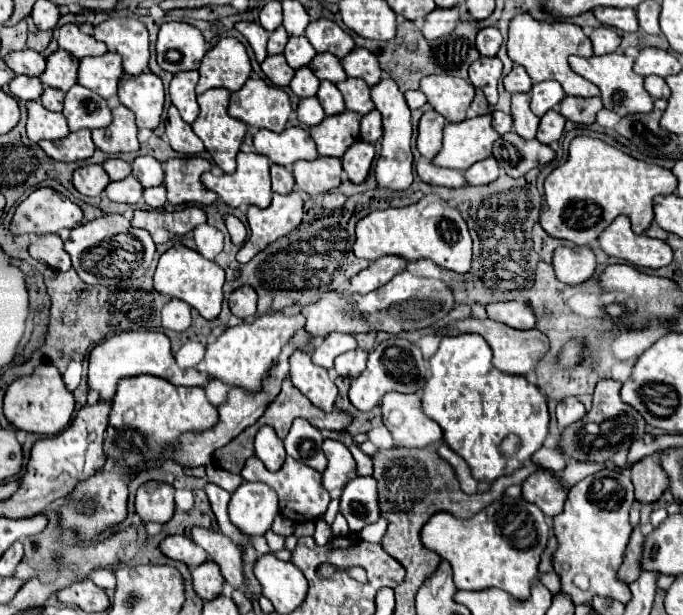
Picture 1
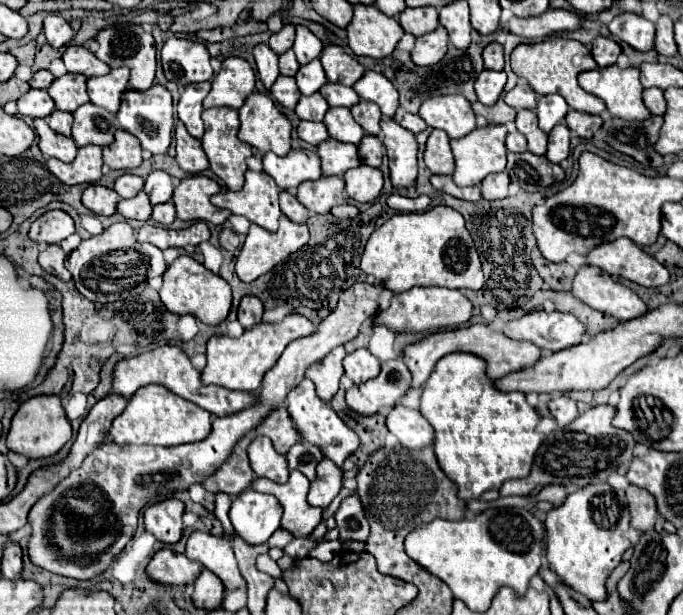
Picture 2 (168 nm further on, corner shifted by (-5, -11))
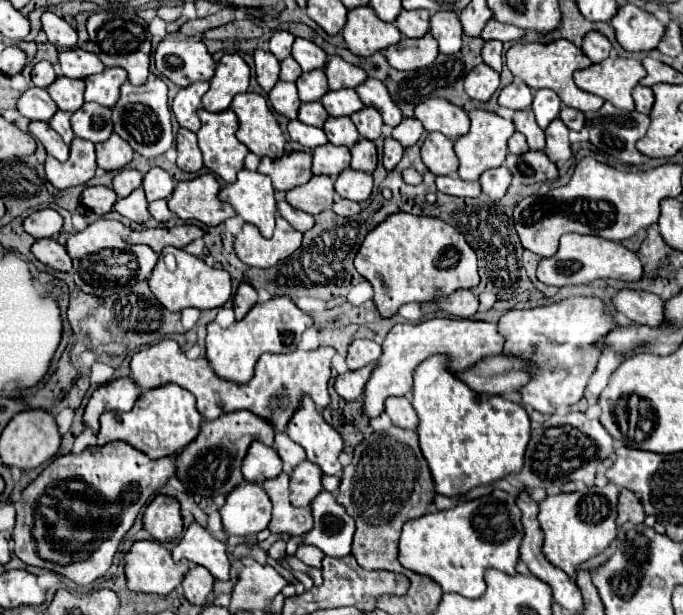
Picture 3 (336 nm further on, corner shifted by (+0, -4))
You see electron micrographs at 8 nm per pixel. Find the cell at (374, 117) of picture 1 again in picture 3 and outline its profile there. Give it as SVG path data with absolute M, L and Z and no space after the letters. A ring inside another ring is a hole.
M360 139L352 147L352 169L372 173L374 167L376 167L376 161L378 161L378 157L376 157L376 145L374 145L374 141Z

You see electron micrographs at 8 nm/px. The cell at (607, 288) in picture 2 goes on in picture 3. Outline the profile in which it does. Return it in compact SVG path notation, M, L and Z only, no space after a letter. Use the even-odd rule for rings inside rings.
M616 289L612 295L612 305L620 315L638 325L656 327L664 321L664 301L640 289Z

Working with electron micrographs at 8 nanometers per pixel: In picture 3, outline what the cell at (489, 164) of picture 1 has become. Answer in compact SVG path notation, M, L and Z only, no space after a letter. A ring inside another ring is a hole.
M502 165L502 167L496 167L496 169L484 171L484 175L480 175L478 181L480 181L482 193L486 193L492 201L498 201L498 199L502 199L506 195L510 179L512 179L512 175Z

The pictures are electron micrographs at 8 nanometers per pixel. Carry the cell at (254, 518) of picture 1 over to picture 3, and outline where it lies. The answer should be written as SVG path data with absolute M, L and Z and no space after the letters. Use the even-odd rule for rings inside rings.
M242 483L228 493L220 515L228 535L256 535L270 523L272 501L258 483Z

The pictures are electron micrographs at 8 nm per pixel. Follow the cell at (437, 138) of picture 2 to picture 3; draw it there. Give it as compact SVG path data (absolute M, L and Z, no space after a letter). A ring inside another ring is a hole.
M428 133L422 143L422 161L434 175L454 175L458 169L452 141L442 133Z

